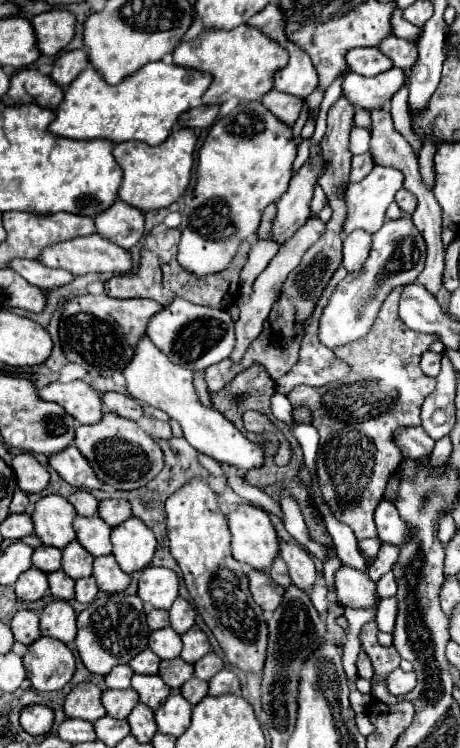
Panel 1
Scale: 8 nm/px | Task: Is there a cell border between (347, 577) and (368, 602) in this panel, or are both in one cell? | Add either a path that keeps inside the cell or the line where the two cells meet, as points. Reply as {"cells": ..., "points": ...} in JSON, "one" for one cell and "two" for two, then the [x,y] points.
{"cells":"one","points":[[356,589]]}

